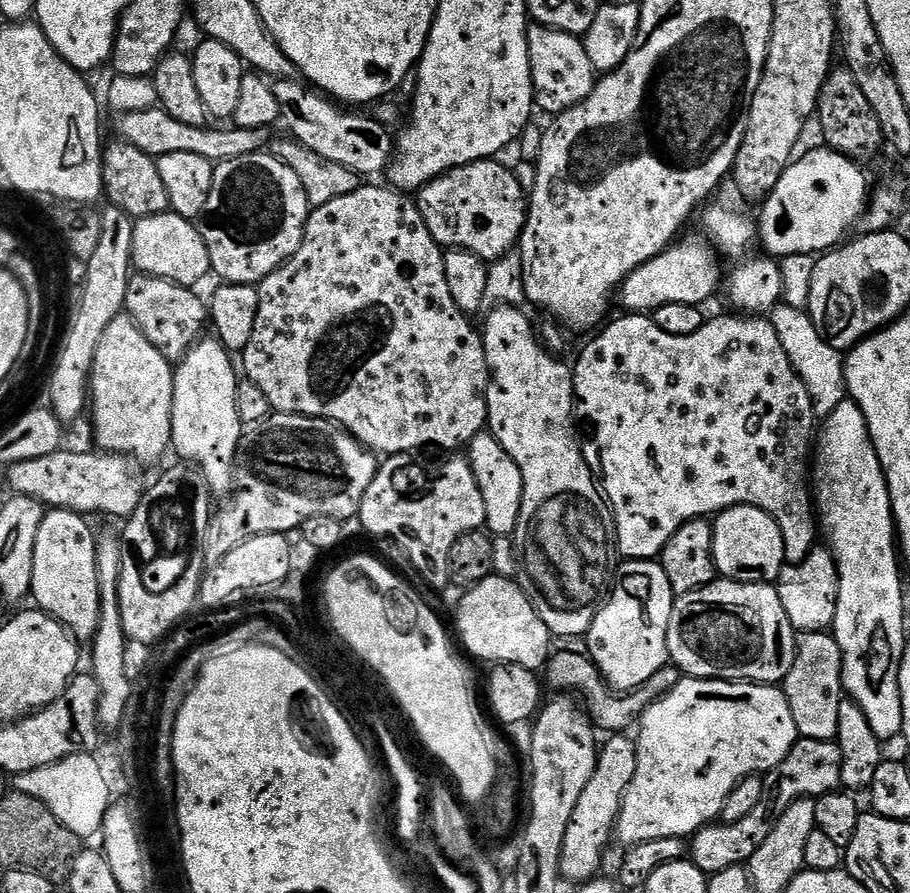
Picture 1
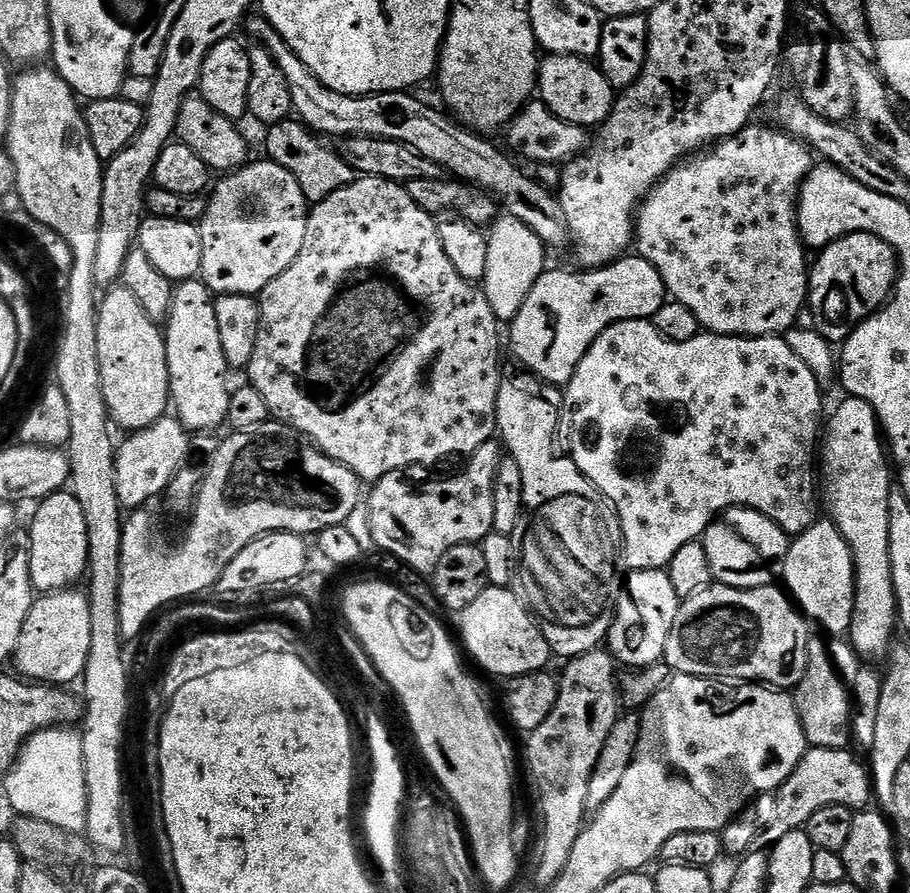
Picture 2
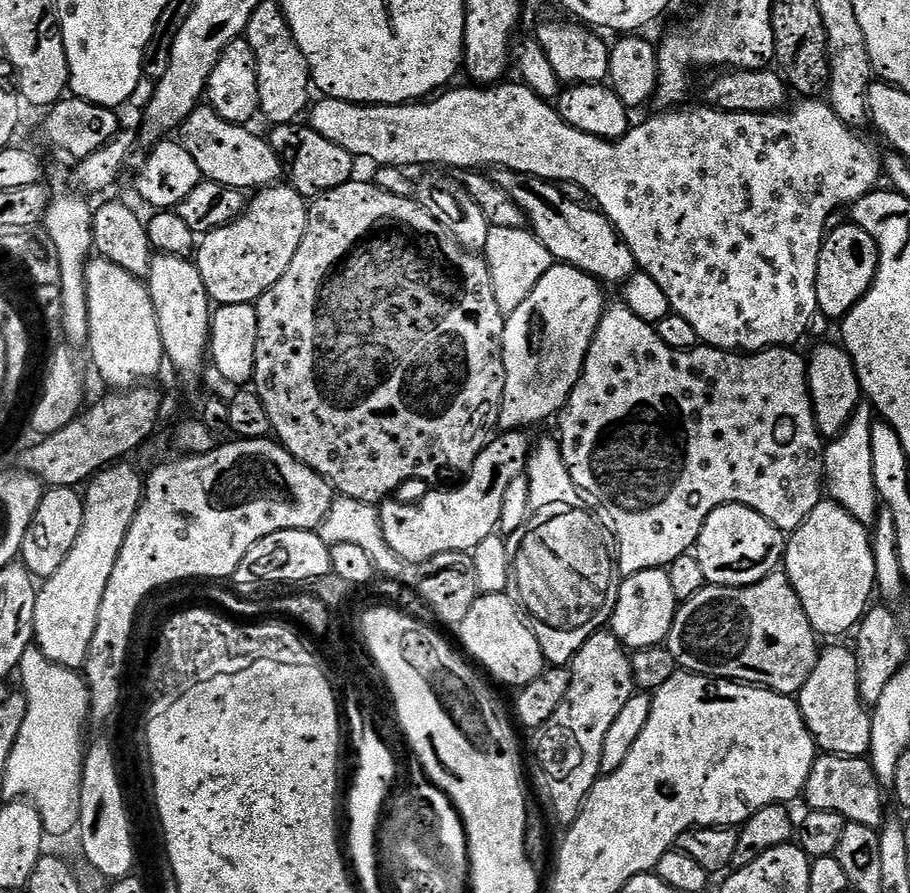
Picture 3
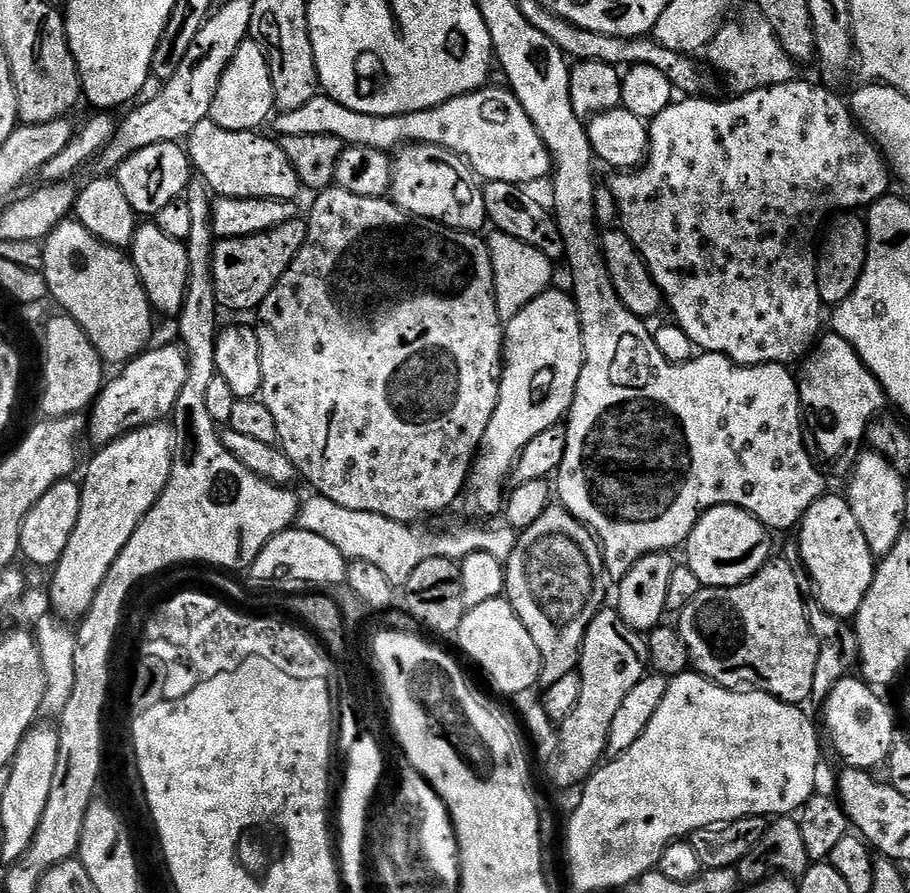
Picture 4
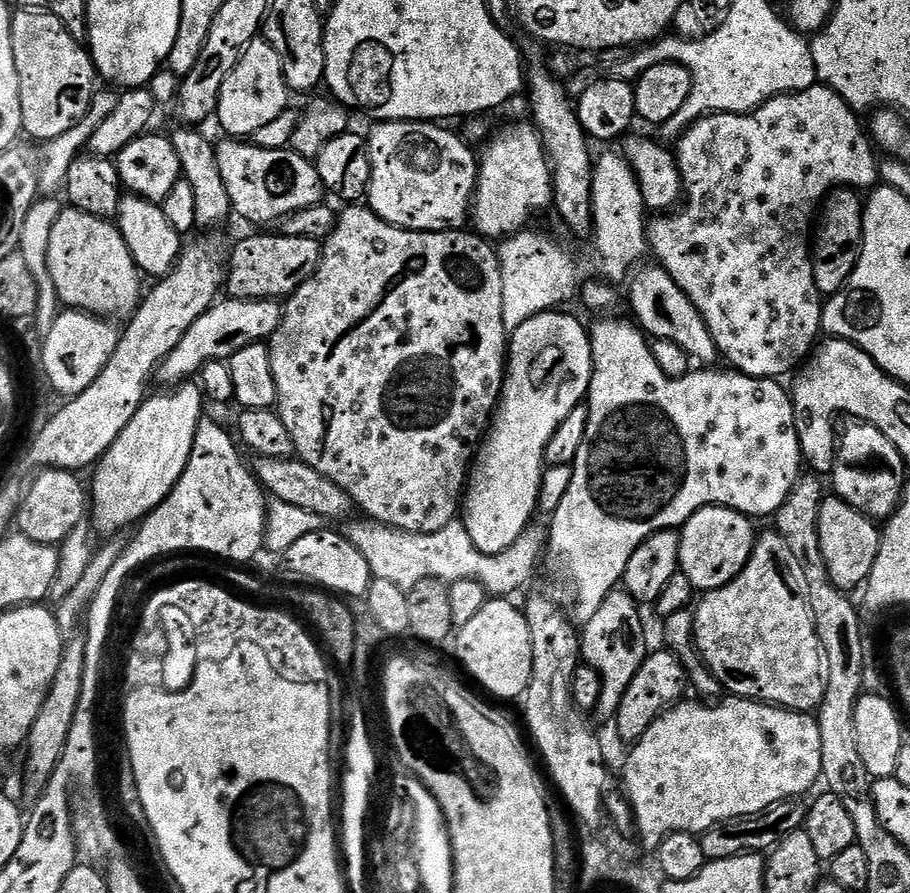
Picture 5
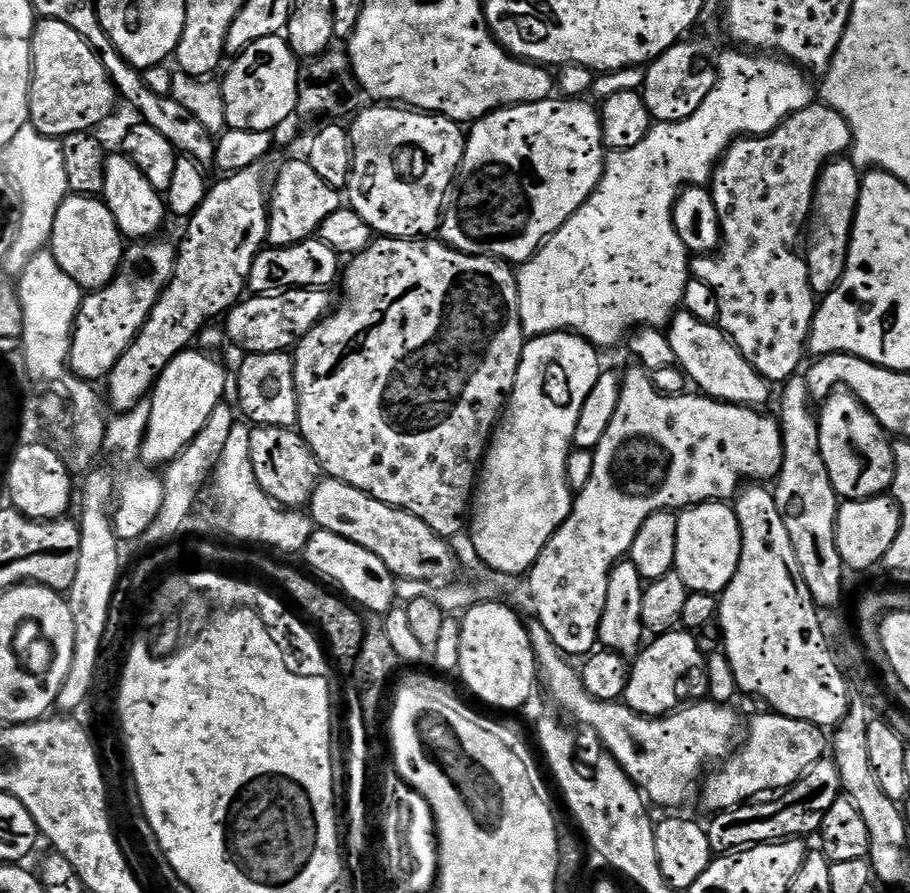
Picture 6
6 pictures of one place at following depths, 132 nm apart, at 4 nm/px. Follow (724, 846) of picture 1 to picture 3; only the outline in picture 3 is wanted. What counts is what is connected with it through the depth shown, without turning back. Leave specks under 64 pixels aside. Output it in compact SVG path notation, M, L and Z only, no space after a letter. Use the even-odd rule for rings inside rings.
M820 754L817 755L814 766L810 770L810 778L804 787L802 800L803 803L808 803L807 807L813 812L826 810L834 814L842 814L845 821L849 824L861 824L862 826L879 829L885 823L884 796L886 796L885 789L881 788L871 763L867 759L859 756L829 756Z

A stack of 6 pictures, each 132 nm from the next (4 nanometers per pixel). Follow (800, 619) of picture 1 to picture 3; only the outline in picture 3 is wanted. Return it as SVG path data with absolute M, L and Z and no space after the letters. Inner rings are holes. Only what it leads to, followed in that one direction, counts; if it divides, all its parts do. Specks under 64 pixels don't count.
M827 498L821 499L820 504L810 510L810 518L787 537L782 568L798 594L798 602L802 602L802 610L806 610L806 618L810 618L810 626L821 637L851 633L869 611L877 591L869 529Z

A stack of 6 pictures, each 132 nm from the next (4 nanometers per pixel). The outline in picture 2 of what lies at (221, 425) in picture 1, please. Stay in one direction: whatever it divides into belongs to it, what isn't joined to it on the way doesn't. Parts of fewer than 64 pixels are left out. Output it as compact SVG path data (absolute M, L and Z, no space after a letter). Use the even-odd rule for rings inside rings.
M185 280L175 285L172 311L168 313L166 321L164 345L168 359L168 391L175 418L192 434L219 429L227 421L232 397L228 384L230 369L226 354L222 354L214 293L203 280Z

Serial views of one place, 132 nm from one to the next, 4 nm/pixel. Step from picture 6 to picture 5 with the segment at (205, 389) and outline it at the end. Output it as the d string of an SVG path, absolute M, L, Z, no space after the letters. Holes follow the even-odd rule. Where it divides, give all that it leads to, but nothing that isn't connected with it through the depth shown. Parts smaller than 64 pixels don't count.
M185 382L173 387L171 390L164 390L161 396L152 394L145 399L144 405L138 410L138 414L134 414L134 418L130 418L130 426L126 426L126 430L122 430L122 434L118 434L114 446L110 446L110 450L107 454L95 465L94 473L96 472L96 477L93 478L92 484L90 480L90 519L97 533L103 534L103 532L105 532L103 534L105 537L112 538L120 534L123 528L130 527L129 529L131 529L133 526L139 525L145 516L149 516L150 513L171 494L174 490L174 486L178 482L178 478L182 478L182 474L186 470L186 462L192 453L196 431L198 430L202 417L205 415L204 404L206 405L205 394L202 391L201 385L196 382Z

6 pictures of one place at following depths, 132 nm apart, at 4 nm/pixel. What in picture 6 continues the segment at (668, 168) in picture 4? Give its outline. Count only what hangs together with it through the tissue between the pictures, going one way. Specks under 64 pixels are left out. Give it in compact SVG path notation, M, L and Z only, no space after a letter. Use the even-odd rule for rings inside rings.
M815 102L809 108L802 109L800 112L795 112L786 117L775 130L766 133L764 136L741 136L739 140L733 141L728 149L724 151L720 163L716 165L716 171L712 174L710 191L714 198L714 206L718 210L720 246L711 254L697 255L691 261L690 272L695 279L697 276L712 291L712 296L716 299L716 312L720 315L720 320L718 319L720 329L732 339L734 346L742 354L742 358L746 358L746 362L750 362L750 366L754 366L754 370L758 370L758 374L762 374L765 380L769 382L775 382L775 380L783 382L797 375L801 371L800 363L803 362L804 356L806 357L808 334L812 329L812 320L816 317L818 297L810 286L808 262L805 253L802 251L802 237L805 235L806 225L812 215L812 199L816 193L816 183L820 181L821 172L827 164L843 157L851 149L851 146L852 131L846 122L846 118L842 118L842 114L838 114L827 104Z

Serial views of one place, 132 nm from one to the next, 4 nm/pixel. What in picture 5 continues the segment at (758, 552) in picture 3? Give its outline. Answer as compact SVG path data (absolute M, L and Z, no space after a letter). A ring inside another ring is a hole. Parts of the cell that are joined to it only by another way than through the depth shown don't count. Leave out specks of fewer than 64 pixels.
M713 506L698 510L682 525L679 571L690 578L693 589L711 590L731 582L744 569L756 545L753 521L732 508Z

